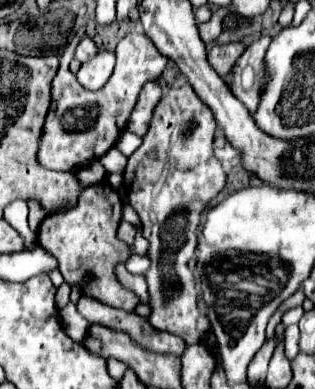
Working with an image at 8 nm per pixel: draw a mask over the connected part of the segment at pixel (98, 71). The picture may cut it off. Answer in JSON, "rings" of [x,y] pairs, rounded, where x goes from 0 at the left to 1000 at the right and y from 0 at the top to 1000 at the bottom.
{"rings":[[[314,129],[302,149],[257,165],[244,185],[244,206],[276,231],[314,231],[352,195],[365,170],[365,139],[340,129]]]}

